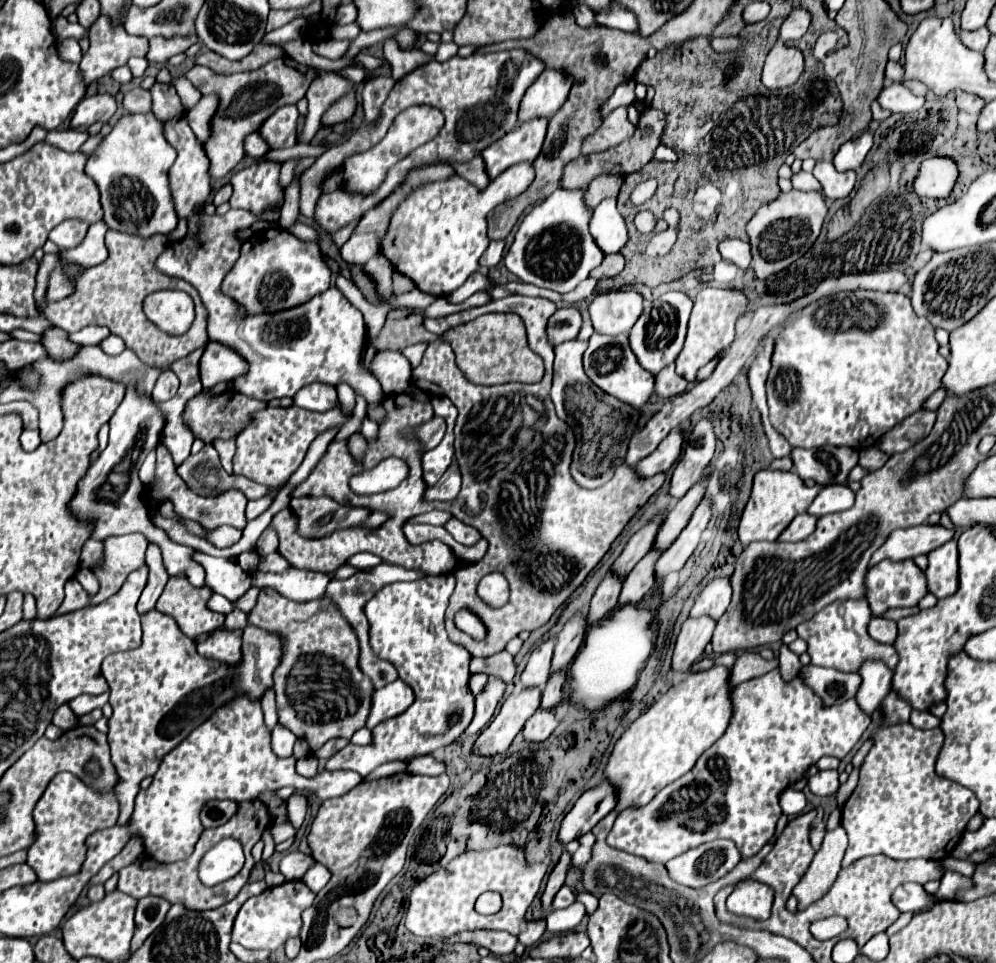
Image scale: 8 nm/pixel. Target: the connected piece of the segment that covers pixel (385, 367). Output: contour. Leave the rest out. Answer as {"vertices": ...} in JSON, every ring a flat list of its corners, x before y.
{"vertices":[[376,351,370,371,378,377,382,389,388,395,402,393,410,387,410,363,398,351]]}

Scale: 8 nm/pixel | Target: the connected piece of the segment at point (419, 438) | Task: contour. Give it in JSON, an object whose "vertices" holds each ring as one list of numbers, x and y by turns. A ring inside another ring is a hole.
{"vertices":[[432,417,428,423,424,423,416,429,402,429,400,431,400,435,404,439,416,441,420,445,422,453,428,453,430,449,434,449,442,441,444,433,446,433,446,421,442,417]]}

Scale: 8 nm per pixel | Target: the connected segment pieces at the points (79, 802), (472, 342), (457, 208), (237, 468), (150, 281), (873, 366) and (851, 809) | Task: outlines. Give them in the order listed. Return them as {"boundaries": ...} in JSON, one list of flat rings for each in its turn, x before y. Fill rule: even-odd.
{"boundaries":[[[58,773,34,807,36,837,28,847,26,863,34,869,40,881,52,881,66,875,76,875,86,859,86,839,94,831,108,829,118,821,118,799,114,789,100,793,88,787,72,773]],[[490,313,482,315,466,325,450,329,444,337,456,353,456,363,468,381,476,385,500,385,500,383,538,383,544,375,542,357,536,355,526,343,526,329,514,313]],[[520,163,492,179,486,189,476,189,476,185,464,181,460,175,452,175,446,181,426,183,414,189,394,209,388,231,380,237,380,253,398,273,410,277,420,291,448,297,478,269,478,259,490,243,486,235,486,213,496,205,522,195,532,181,532,163]],[[296,405,288,409,266,407,256,411,256,417,252,417,252,421,244,427,244,433,236,437,238,449,234,455,234,473,276,489,286,483,290,475,300,467,310,443,326,429,342,423,346,423,346,417,342,415,340,405,326,413,300,409]],[[108,231,106,247,108,247,108,259,104,263,84,269,84,273,80,271,76,275,74,295,58,303,44,305,44,317,48,321,52,321,54,325,66,331,80,331,86,325,104,325,110,329,110,333,122,337,128,349,136,349,144,365,170,365,208,341,208,335,206,335,208,311,204,309,198,297,198,291,192,285,180,279,170,279,156,269,156,257,164,253,164,249,168,247,168,239,164,235,142,239,130,233],[158,289,182,289,192,297,196,307,196,319,184,335,164,333,154,323,150,323,148,317,144,315,142,301,148,297,148,293,154,293]],[[844,291,838,293,836,297,824,297,816,305,808,305,806,309,800,311,798,319,786,327,778,339,776,339,776,349,772,355,772,369,766,381,766,391,768,391,768,407,770,407,770,421,772,427,788,439,792,447,852,447,852,449,866,449,872,447,888,429,904,421,904,417,912,415,914,411,922,409,924,401,942,385,942,377,946,373,946,359,938,353,938,343,934,339,934,327,928,323,928,319,918,317,912,311,910,299,902,293,882,293,882,291]],[[896,723,876,727,870,737,874,743,860,767,860,781,842,807,842,827,846,827,848,833,848,849,842,859,841,868,846,868,850,863,868,855,886,855,896,861,918,857,938,861,948,857,962,837,968,821,978,813,980,803,968,787,936,775,934,763,944,741,942,731,938,727,922,731,912,727,910,723]]]}

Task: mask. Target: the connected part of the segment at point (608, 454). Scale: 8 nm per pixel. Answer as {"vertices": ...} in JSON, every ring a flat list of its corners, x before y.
{"vertices":[[572,339,554,347,556,359,550,397,556,407,556,415,566,421,578,437,578,445,572,457,572,477,580,487,596,489,610,481,616,467,624,463,630,437,636,431,640,419,640,411,624,405,622,401,616,401,616,397,604,393,600,387,588,381,582,367,582,355,586,347,588,343,580,339]]}

